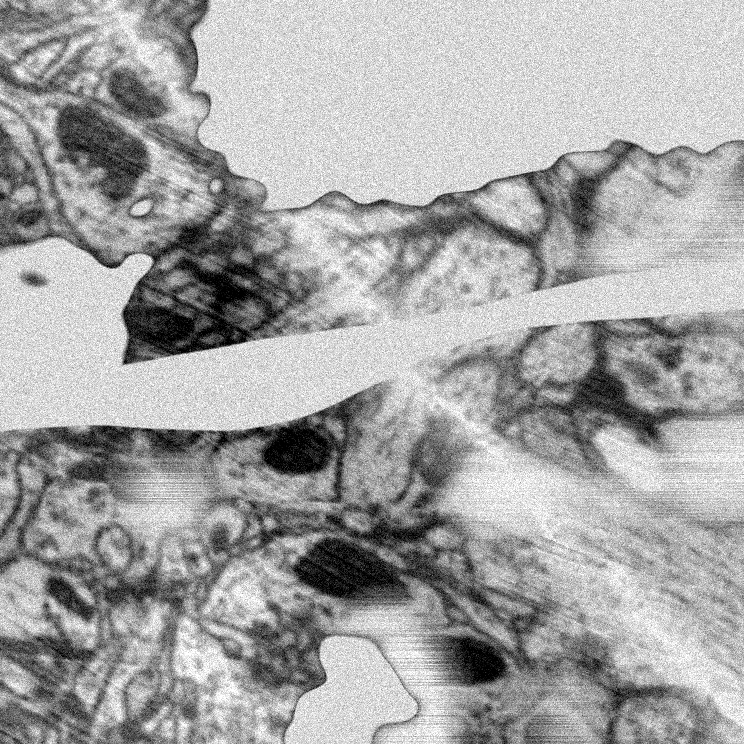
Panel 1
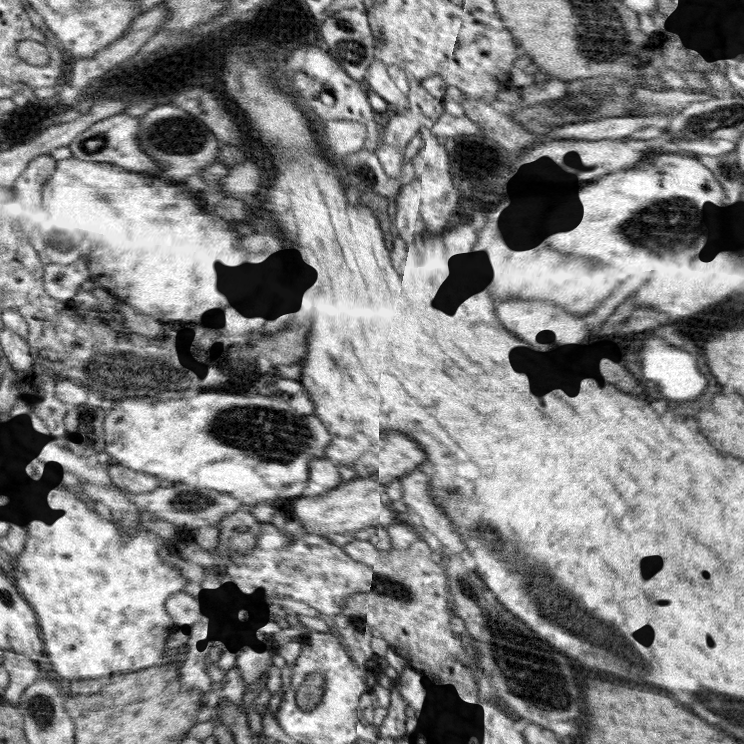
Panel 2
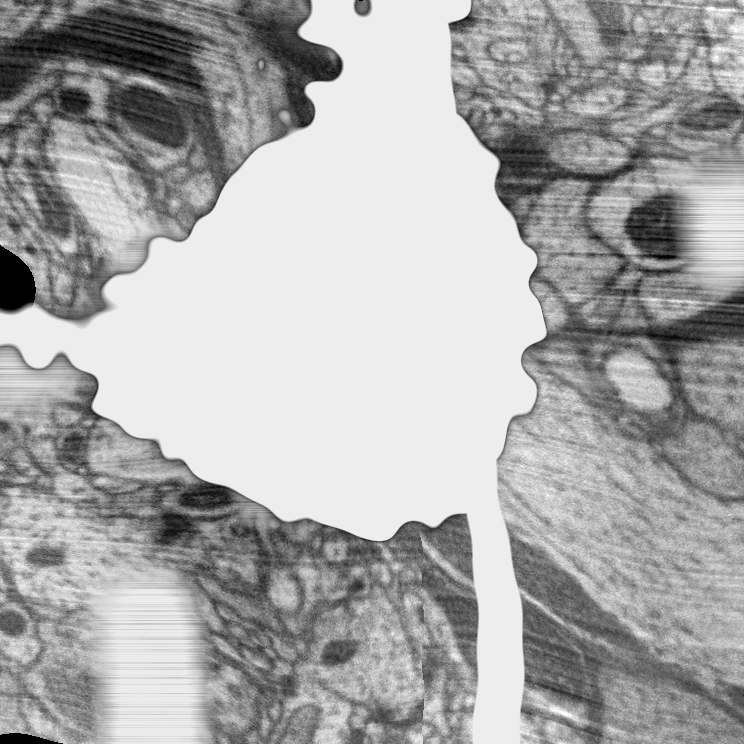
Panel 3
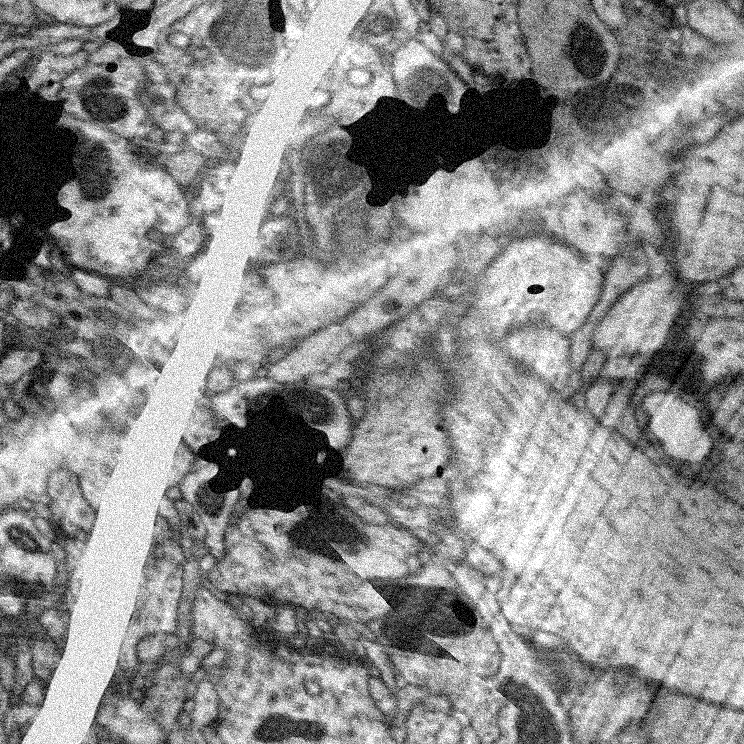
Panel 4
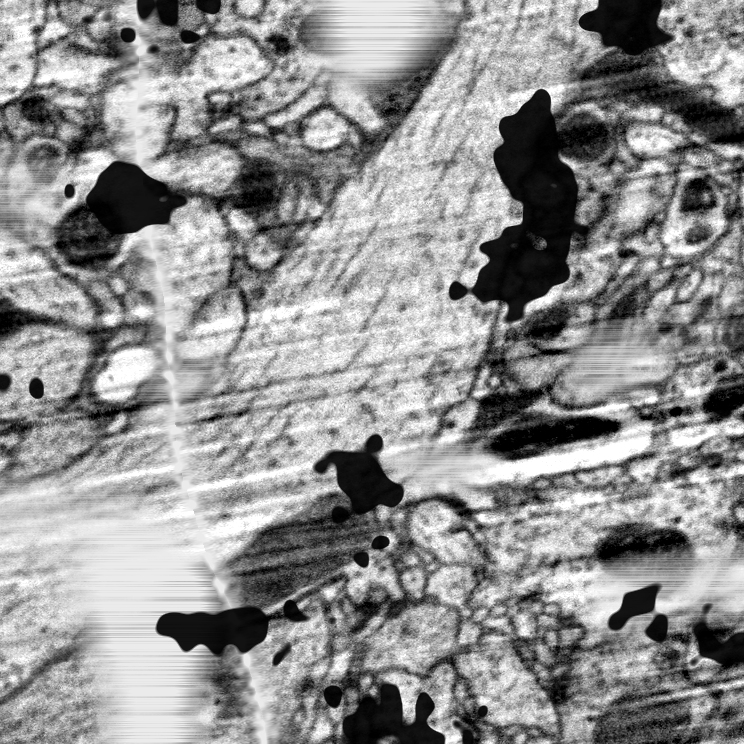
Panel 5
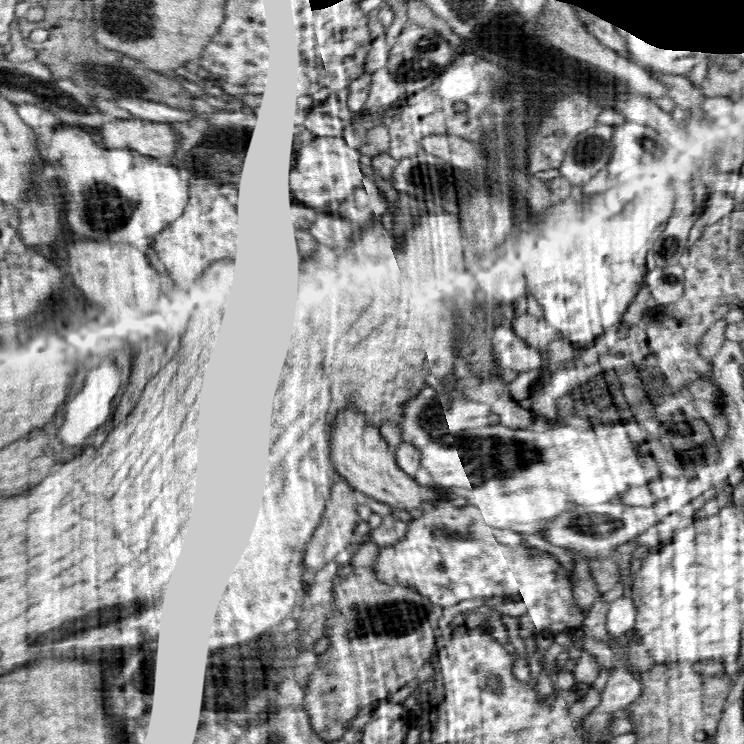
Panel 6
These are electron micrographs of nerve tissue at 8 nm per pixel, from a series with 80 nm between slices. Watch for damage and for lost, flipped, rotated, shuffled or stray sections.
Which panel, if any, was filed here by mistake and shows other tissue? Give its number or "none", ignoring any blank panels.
none

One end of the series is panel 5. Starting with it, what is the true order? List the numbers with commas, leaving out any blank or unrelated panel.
5, 3, 2, 6, 4, 1

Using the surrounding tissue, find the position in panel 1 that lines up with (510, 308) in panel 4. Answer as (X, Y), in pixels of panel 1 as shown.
(461, 297)

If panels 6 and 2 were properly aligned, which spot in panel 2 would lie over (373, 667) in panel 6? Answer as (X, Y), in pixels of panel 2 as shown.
(421, 637)

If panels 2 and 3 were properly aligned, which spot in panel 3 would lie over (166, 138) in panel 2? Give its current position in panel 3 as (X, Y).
(150, 113)

